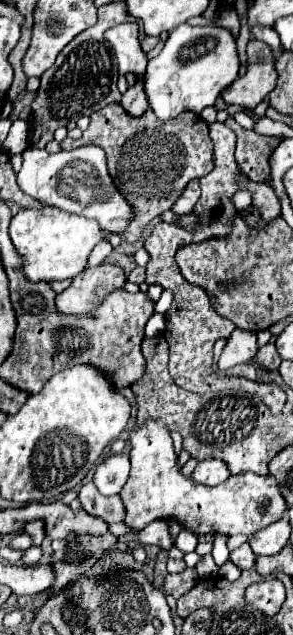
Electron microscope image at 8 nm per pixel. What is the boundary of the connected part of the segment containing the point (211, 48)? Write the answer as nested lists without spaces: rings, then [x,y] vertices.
[[[181,24],[169,32],[165,48],[147,64],[143,74],[149,110],[153,110],[159,120],[173,120],[181,112],[201,114],[207,106],[215,106],[217,96],[237,78],[237,74],[237,44],[229,30],[213,24],[203,28]]]

